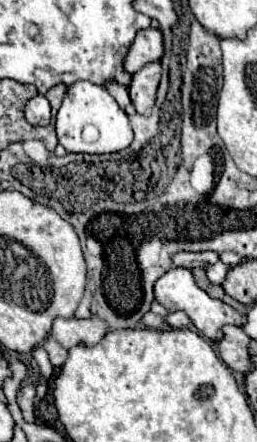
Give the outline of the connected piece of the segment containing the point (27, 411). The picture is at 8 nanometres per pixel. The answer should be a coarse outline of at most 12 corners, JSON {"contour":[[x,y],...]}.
{"contour":[[35,385],[21,387],[17,403],[23,419],[35,423]]}

